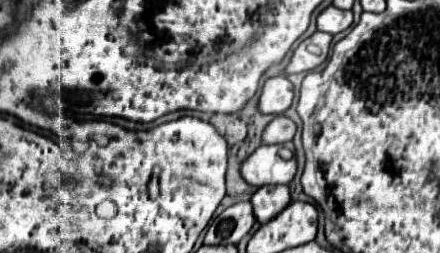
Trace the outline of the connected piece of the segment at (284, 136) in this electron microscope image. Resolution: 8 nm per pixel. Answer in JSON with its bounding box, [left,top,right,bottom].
[262,117,296,143]

